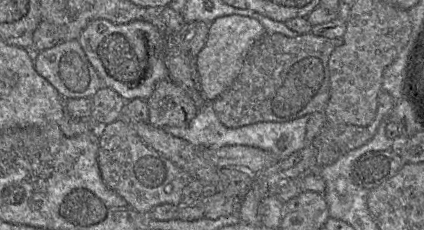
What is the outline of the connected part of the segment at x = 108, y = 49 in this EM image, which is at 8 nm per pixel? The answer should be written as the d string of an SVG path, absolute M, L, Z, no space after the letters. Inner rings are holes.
M97 19L83 29L77 40L105 85L114 89L126 101L136 98L147 100L156 84L169 77L164 62L164 36L149 22L135 20L116 24Z

